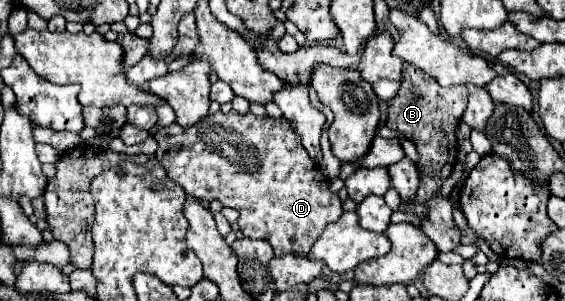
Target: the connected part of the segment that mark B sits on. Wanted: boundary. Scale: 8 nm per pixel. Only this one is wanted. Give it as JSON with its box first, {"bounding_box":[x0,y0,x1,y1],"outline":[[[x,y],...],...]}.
{"bounding_box":[386,65,468,251],"outline":[[[404,65],[404,79],[402,85],[386,105],[388,105],[388,119],[386,127],[410,139],[420,155],[418,173],[420,185],[412,201],[404,201],[404,205],[424,205],[426,213],[420,217],[422,231],[436,243],[440,251],[452,251],[460,243],[460,231],[452,219],[452,203],[448,197],[440,195],[444,181],[454,171],[454,163],[458,157],[458,141],[456,141],[456,127],[460,117],[466,109],[468,91],[464,85],[442,87],[436,79],[428,77],[422,69],[414,65]]]}

